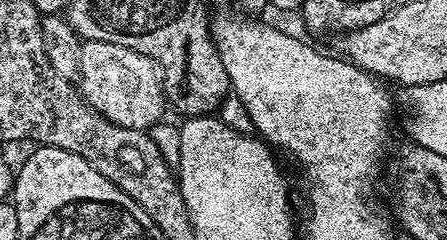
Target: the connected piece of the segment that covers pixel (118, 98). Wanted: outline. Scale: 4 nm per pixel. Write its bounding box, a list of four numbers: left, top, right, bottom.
[78,39,167,132]

